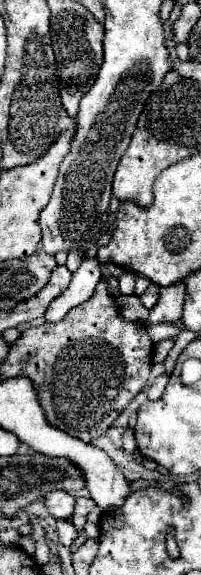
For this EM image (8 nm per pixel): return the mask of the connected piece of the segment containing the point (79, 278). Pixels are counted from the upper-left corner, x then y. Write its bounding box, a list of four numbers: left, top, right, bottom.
[44,259,102,323]

